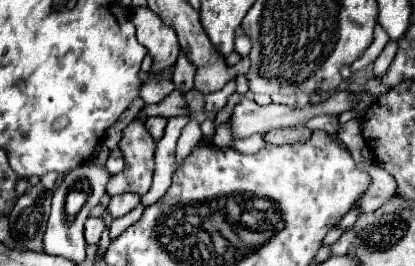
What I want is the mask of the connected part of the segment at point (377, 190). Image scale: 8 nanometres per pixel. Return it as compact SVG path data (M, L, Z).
M369 168L369 174L373 180L371 188L369 188L369 192L365 192L365 198L361 198L357 202L361 212L375 212L387 200L399 196L397 194L397 182L393 180L393 176L389 172L385 172L383 168Z

